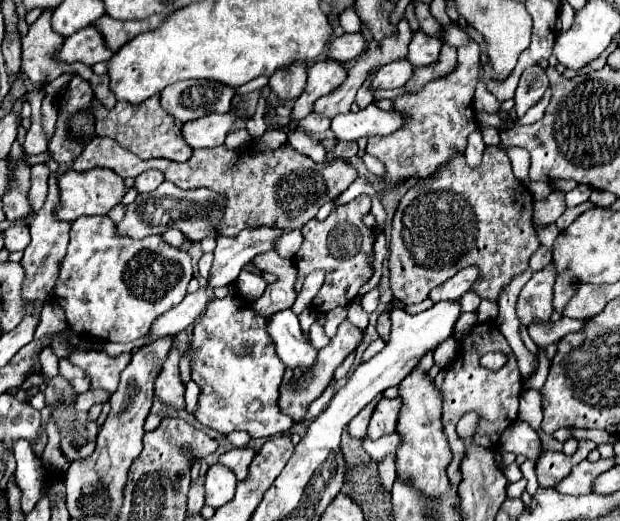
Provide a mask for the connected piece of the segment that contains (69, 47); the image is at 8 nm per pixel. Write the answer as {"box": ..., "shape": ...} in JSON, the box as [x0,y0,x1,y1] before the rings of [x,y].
{"box":[57,26,113,66],"shape":[[[87,26],[65,38],[65,42],[57,54],[57,60],[65,62],[65,64],[83,62],[87,66],[93,66],[97,62],[107,62],[111,56],[113,54],[105,46],[103,36],[97,32],[97,28]]]}

